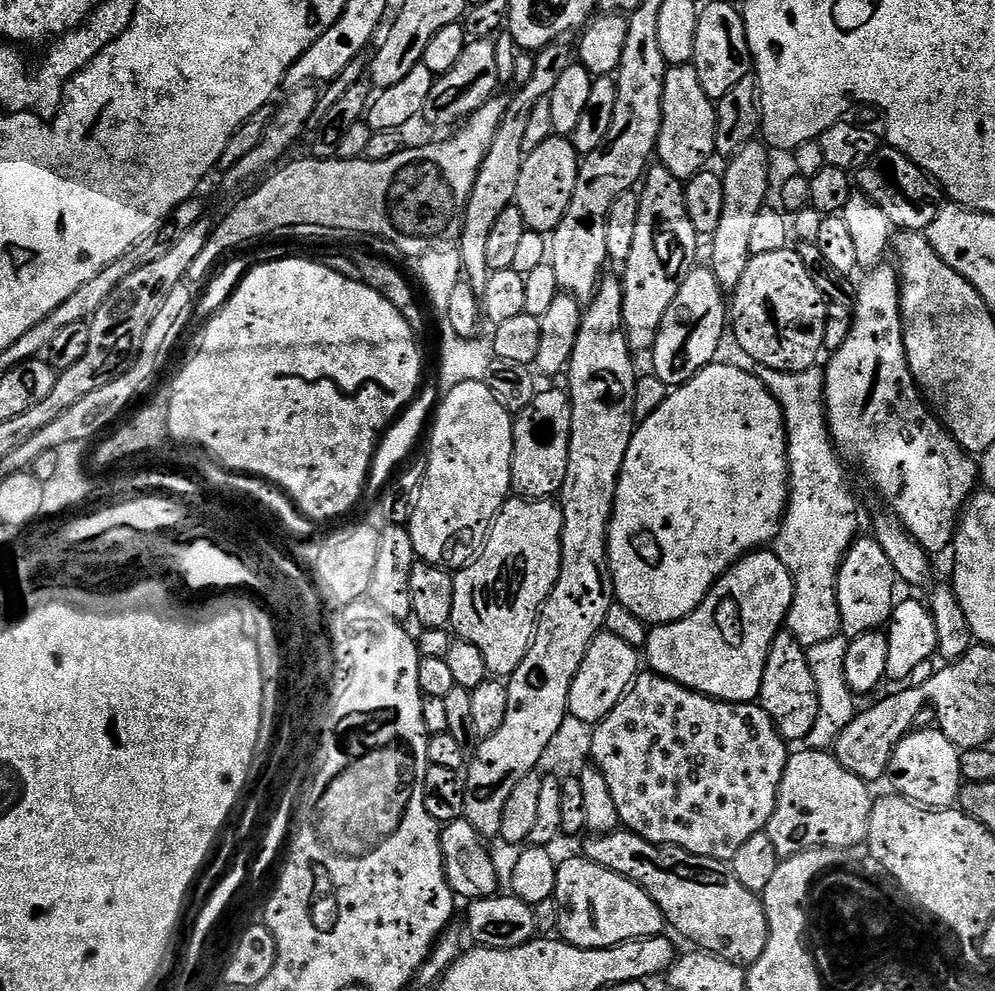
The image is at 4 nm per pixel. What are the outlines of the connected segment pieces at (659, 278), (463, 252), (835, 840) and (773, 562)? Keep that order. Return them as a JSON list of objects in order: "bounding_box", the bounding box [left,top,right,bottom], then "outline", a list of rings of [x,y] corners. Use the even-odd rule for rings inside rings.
[{"bounding_box":[622,166,698,353],"outline":[[[662,166],[649,167],[638,188],[640,209],[638,210],[638,227],[634,233],[634,246],[630,250],[630,258],[622,265],[622,318],[624,333],[628,336],[628,345],[633,353],[651,353],[658,330],[662,326],[662,318],[666,318],[666,310],[670,310],[670,302],[674,302],[674,294],[678,294],[678,286],[692,271],[698,235],[690,216],[687,214],[686,198],[684,197],[685,181],[679,180],[670,170]]]},{"bounding_box":[458,42,574,294],"outline":[[[553,42],[547,48],[541,48],[535,53],[534,74],[530,74],[530,82],[526,86],[517,89],[516,96],[508,103],[506,114],[494,134],[494,142],[490,142],[490,150],[478,170],[478,178],[472,187],[470,202],[466,206],[464,225],[460,231],[458,251],[464,263],[464,276],[466,283],[477,294],[486,290],[488,281],[488,263],[486,262],[486,242],[490,238],[490,230],[494,222],[498,222],[498,214],[506,210],[516,199],[518,190],[518,174],[524,165],[526,153],[522,150],[522,141],[526,135],[526,126],[530,123],[530,114],[534,114],[534,106],[538,102],[548,99],[548,95],[554,90],[558,78],[574,62],[574,56],[568,53],[564,42]]]},{"bounding_box":[767,750,874,858],"outline":[[[803,750],[804,752],[793,751],[789,755],[786,762],[786,770],[782,774],[782,782],[780,783],[780,792],[776,795],[776,805],[774,806],[774,814],[770,818],[767,826],[768,837],[770,842],[774,842],[774,850],[778,850],[781,858],[793,856],[794,854],[802,854],[811,848],[846,848],[855,850],[856,847],[863,845],[868,838],[868,823],[870,822],[870,810],[874,803],[874,796],[868,793],[869,785],[862,778],[858,778],[854,774],[850,774],[850,770],[846,770],[846,766],[842,766],[842,762],[838,762],[835,755],[828,750]]]},{"bounding_box":[646,551,794,704],"outline":[[[775,551],[749,552],[733,564],[724,576],[706,594],[706,598],[685,620],[673,624],[657,624],[648,633],[646,664],[657,676],[678,682],[690,690],[700,692],[712,700],[725,700],[731,704],[750,704],[759,697],[766,658],[774,638],[785,627],[792,605],[794,582],[790,570],[782,566]]]}]

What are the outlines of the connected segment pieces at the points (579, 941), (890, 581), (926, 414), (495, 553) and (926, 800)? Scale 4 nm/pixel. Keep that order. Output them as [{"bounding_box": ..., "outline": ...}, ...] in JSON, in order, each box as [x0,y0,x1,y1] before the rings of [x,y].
[{"bounding_box":[556,854,665,948],"outline":[[[577,854],[559,861],[556,873],[558,932],[568,943],[579,948],[613,948],[627,940],[658,936],[665,931],[662,910],[634,882],[598,866]]]},{"bounding_box":[836,535,896,638],"outline":[[[861,535],[848,547],[836,583],[841,633],[851,638],[883,629],[892,616],[896,586],[896,572],[885,551],[871,535]]]},{"bounding_box":[824,262,978,554],"outline":[[[885,262],[877,264],[865,276],[868,277],[861,282],[860,289],[856,292],[856,304],[854,303],[852,308],[850,335],[846,338],[846,342],[842,342],[839,350],[827,357],[828,364],[826,363],[824,368],[824,405],[828,411],[828,429],[841,453],[849,461],[852,459],[860,463],[861,470],[868,475],[868,480],[876,487],[877,494],[889,504],[887,507],[890,509],[891,514],[903,524],[912,539],[917,540],[928,554],[934,554],[934,552],[942,551],[943,548],[945,551],[954,539],[961,511],[964,505],[972,499],[978,488],[978,464],[969,453],[964,451],[964,447],[955,440],[952,433],[940,423],[936,413],[928,407],[920,389],[917,388],[916,379],[912,377],[912,371],[908,365],[906,346],[904,345],[904,323],[900,317],[900,277],[897,269],[891,263]]]},{"bounding_box":[451,498,562,678],"outline":[[[509,498],[505,500],[500,513],[493,520],[491,528],[488,530],[488,538],[484,542],[483,548],[480,549],[475,560],[470,564],[464,565],[454,576],[454,610],[452,611],[451,627],[456,628],[455,635],[461,640],[470,642],[474,646],[478,646],[478,650],[482,650],[482,658],[486,658],[486,666],[489,673],[496,678],[507,678],[513,676],[518,670],[518,666],[526,658],[526,654],[532,645],[532,637],[536,635],[536,625],[540,615],[541,608],[548,601],[548,596],[552,593],[552,588],[558,582],[558,574],[560,573],[560,559],[562,558],[562,510],[559,503],[553,502],[551,499],[546,500],[526,500],[523,498]]]},{"bounding_box":[887,727,962,808],"outline":[[[939,727],[913,730],[903,736],[888,763],[887,775],[897,793],[923,808],[951,808],[957,803],[962,787],[960,775],[961,749],[946,738]]]}]

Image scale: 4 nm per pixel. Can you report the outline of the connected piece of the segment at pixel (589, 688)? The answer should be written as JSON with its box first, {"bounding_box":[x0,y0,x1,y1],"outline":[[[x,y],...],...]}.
{"bounding_box":[569,632,642,726],"outline":[[[599,632],[590,642],[590,650],[586,650],[586,658],[582,658],[582,666],[570,686],[569,716],[593,726],[606,719],[636,681],[641,671],[640,664],[642,668],[642,656],[637,649],[626,646],[626,642],[622,642],[622,638],[614,638],[614,634]]]}

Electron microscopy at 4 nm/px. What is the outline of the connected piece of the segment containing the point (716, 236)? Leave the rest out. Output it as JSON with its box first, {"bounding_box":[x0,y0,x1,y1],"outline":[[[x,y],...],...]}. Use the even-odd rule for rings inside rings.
{"bounding_box":[710,143,769,294],"outline":[[[763,143],[747,144],[727,161],[728,169],[722,172],[725,197],[718,228],[710,236],[714,244],[714,258],[710,267],[714,278],[718,278],[721,288],[728,294],[736,291],[738,282],[742,282],[742,274],[746,274],[748,261],[753,257],[750,229],[758,214],[766,207],[767,200],[764,199],[768,196],[768,155],[769,149]]]}

